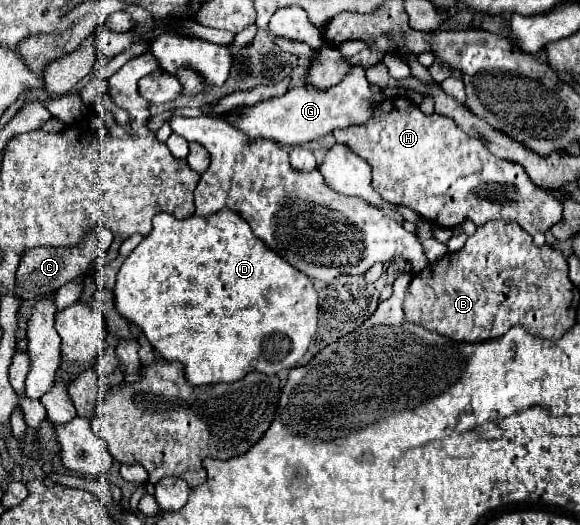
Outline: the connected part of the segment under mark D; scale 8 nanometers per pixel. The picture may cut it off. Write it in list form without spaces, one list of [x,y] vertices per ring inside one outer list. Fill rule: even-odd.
[[[224,207],[208,217],[192,215],[192,217],[182,219],[182,221],[170,213],[160,213],[158,217],[154,217],[152,223],[154,223],[154,229],[150,231],[150,235],[146,235],[140,241],[140,245],[122,263],[120,273],[118,273],[118,281],[114,287],[114,295],[116,295],[118,313],[124,315],[130,323],[136,323],[144,331],[144,335],[148,337],[148,341],[152,343],[152,347],[156,349],[156,353],[162,359],[180,361],[184,365],[186,379],[192,385],[208,385],[208,383],[234,383],[250,371],[276,375],[282,369],[294,367],[304,357],[304,353],[308,351],[308,345],[318,329],[318,295],[316,295],[316,289],[312,285],[312,279],[306,273],[294,269],[288,261],[284,261],[278,253],[274,253],[264,241],[260,241],[252,233],[250,225],[234,209]]]

